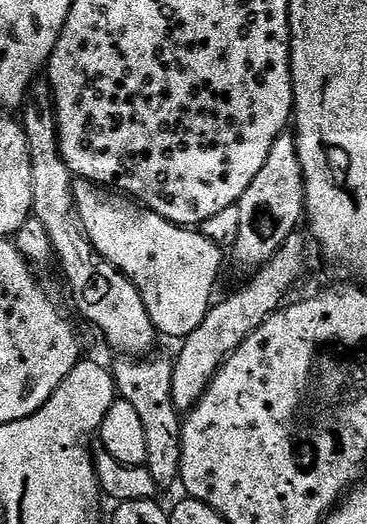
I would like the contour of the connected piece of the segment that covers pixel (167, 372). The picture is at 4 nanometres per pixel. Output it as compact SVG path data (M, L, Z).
M150 353L148 356L121 356L116 359L117 363L111 366L113 382L117 386L120 401L131 404L139 421L143 423L143 436L147 440L146 468L151 472L151 480L157 482L158 487L165 488L172 482L176 483L181 477L181 424L182 415L175 408L171 400L171 376L173 375L173 358Z

